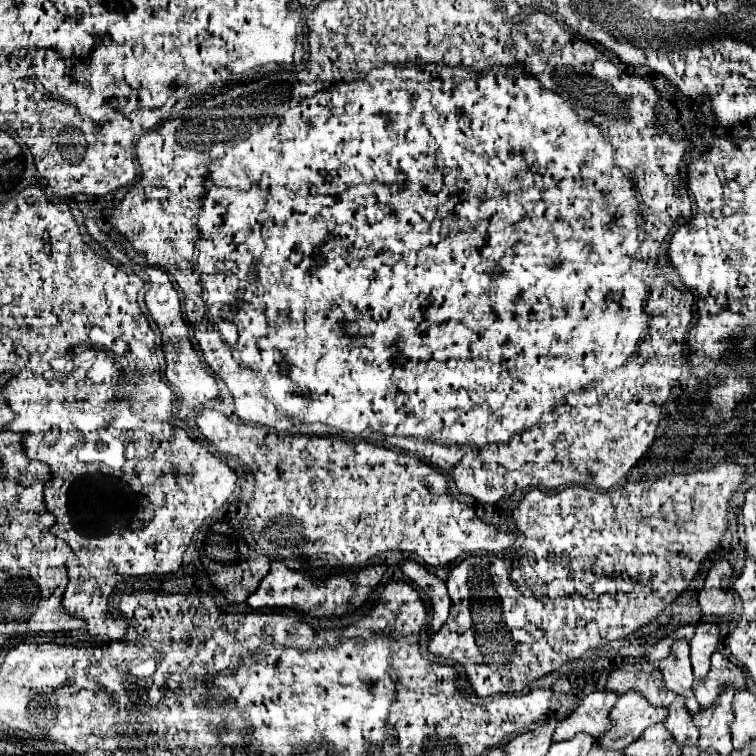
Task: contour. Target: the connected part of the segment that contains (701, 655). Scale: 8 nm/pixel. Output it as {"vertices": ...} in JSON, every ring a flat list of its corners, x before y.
{"vertices":[[700,623,690,639,690,661,694,667,694,675,704,679,710,667,710,655,716,651,716,643,720,639,716,623]]}

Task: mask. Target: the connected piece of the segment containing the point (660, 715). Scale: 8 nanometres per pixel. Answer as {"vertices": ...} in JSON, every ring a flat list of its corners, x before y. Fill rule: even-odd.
{"vertices":[[628,691,626,695,620,695,616,705,612,707,610,731,600,735,594,741,594,745,622,751,630,743,634,743,644,733,646,727,664,721,666,715,668,715,668,709,652,707,650,703,646,703,644,697,640,697,634,691]]}

